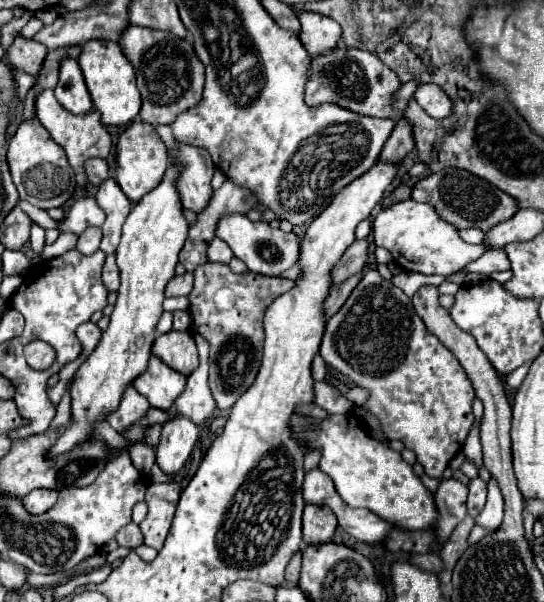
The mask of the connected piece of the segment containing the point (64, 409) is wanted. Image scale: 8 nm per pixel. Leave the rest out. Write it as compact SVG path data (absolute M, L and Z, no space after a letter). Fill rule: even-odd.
M72 380L71 382L69 382L65 394L63 395L60 403L56 407L55 417L50 425L51 429L65 426L69 423L71 419L71 397L70 397L71 384Z

